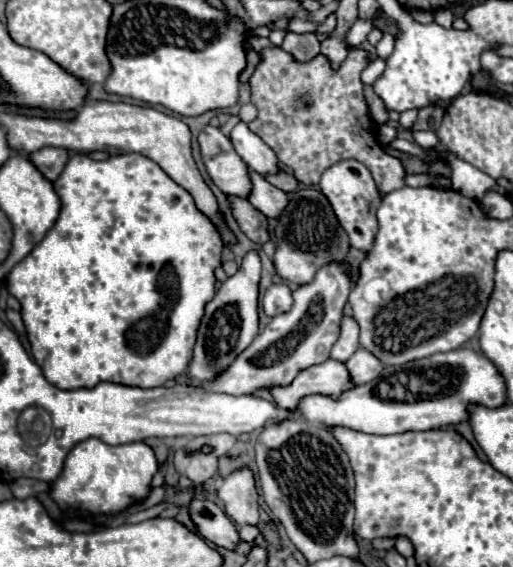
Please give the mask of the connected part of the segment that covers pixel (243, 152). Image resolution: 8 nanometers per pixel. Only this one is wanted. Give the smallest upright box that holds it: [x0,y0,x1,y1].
[229,121,279,175]

